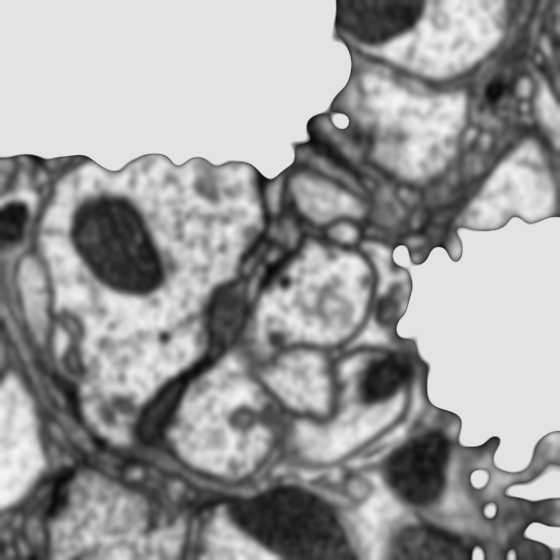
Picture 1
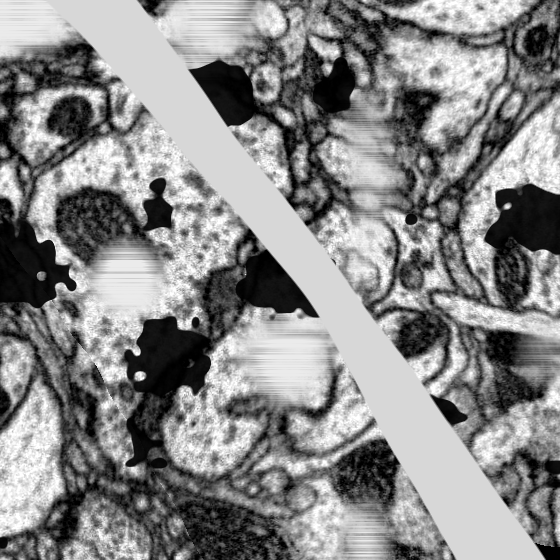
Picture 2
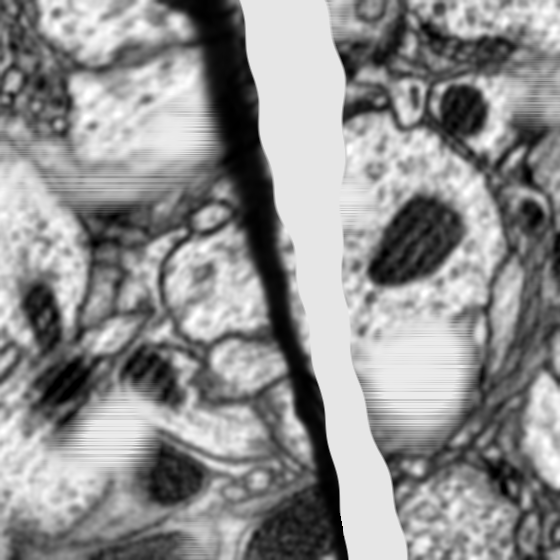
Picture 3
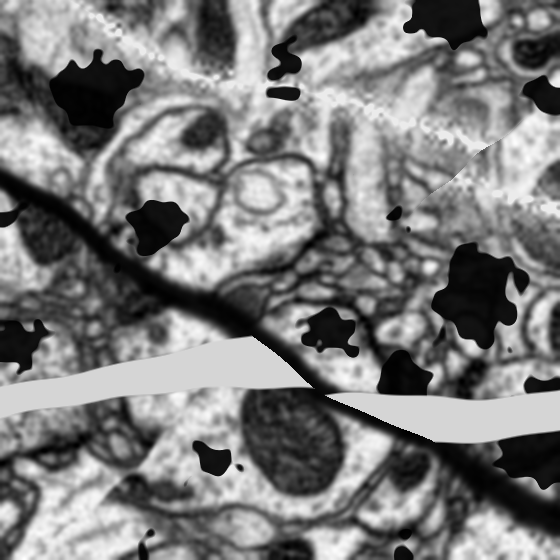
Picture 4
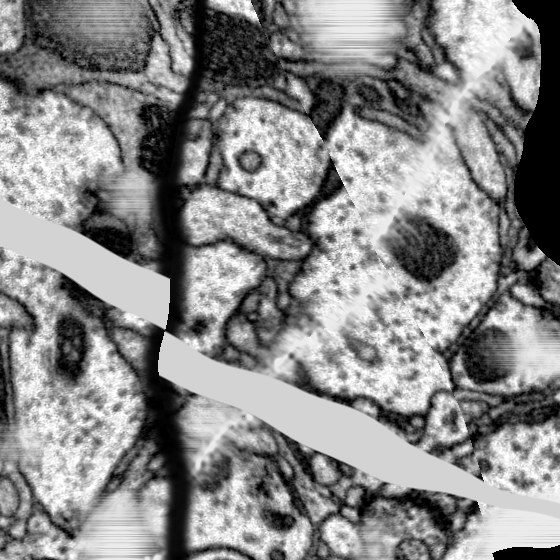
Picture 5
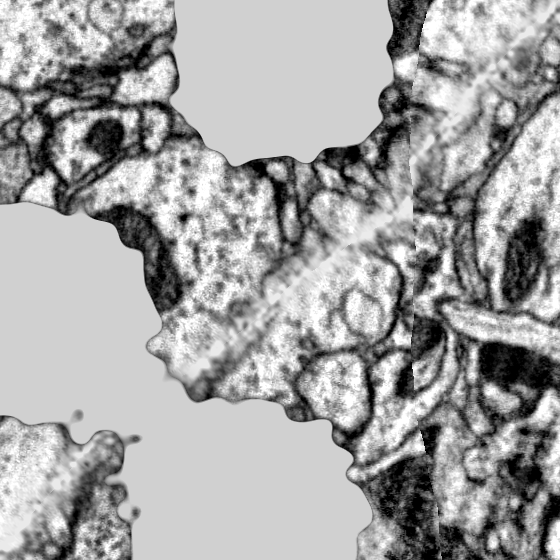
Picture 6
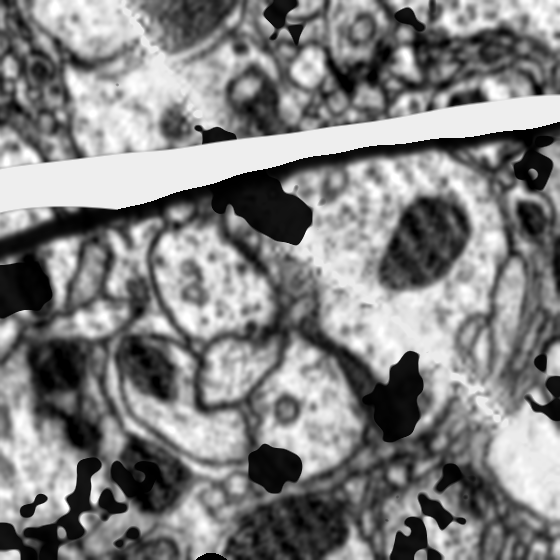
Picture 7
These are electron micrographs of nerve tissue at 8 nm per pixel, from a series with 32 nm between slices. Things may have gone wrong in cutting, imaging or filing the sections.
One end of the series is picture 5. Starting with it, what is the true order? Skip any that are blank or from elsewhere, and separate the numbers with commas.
5, 3, 7, 1, 2, 6, 4

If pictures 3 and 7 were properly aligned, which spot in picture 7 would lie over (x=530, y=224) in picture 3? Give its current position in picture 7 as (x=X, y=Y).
(x=530, y=228)

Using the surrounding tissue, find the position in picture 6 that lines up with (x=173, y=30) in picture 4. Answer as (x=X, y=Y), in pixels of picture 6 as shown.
(x=531, y=409)

